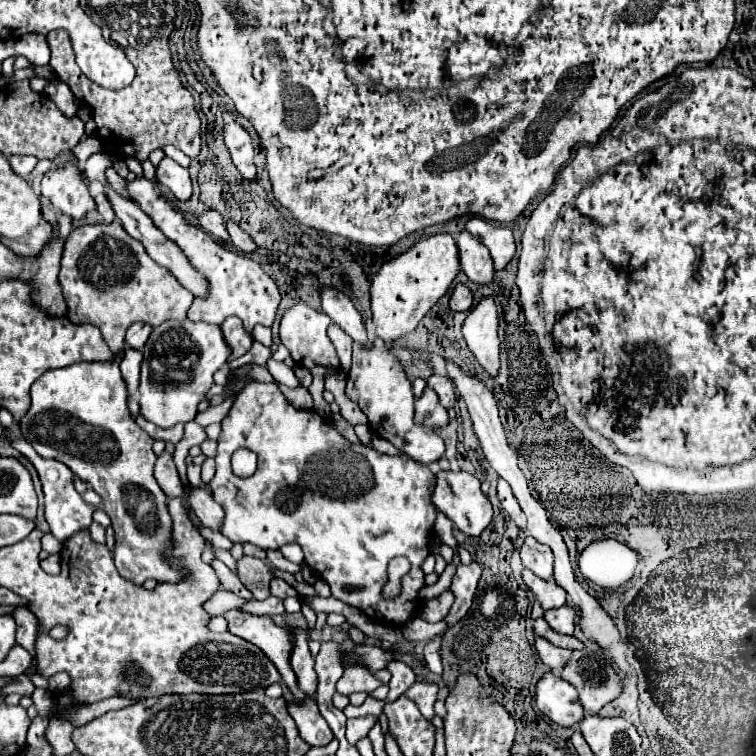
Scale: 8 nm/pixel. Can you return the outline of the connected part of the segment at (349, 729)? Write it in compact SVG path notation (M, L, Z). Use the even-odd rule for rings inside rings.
M366 716L364 718L348 719L346 722L346 738L355 745L360 739L367 737L368 732L378 720L378 716Z

